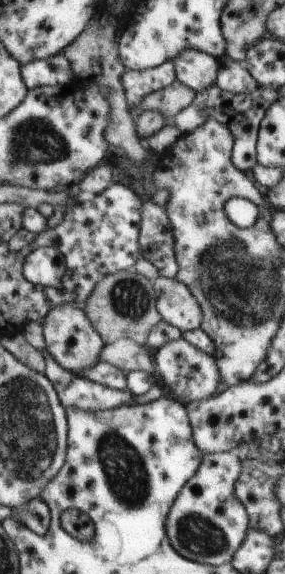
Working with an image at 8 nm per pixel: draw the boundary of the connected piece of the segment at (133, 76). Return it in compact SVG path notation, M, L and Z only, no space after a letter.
M173 60L162 63L160 67L154 67L153 70L138 71L128 69L123 82L125 83L130 107L132 109L140 107L144 97L172 85L176 80L177 75Z

